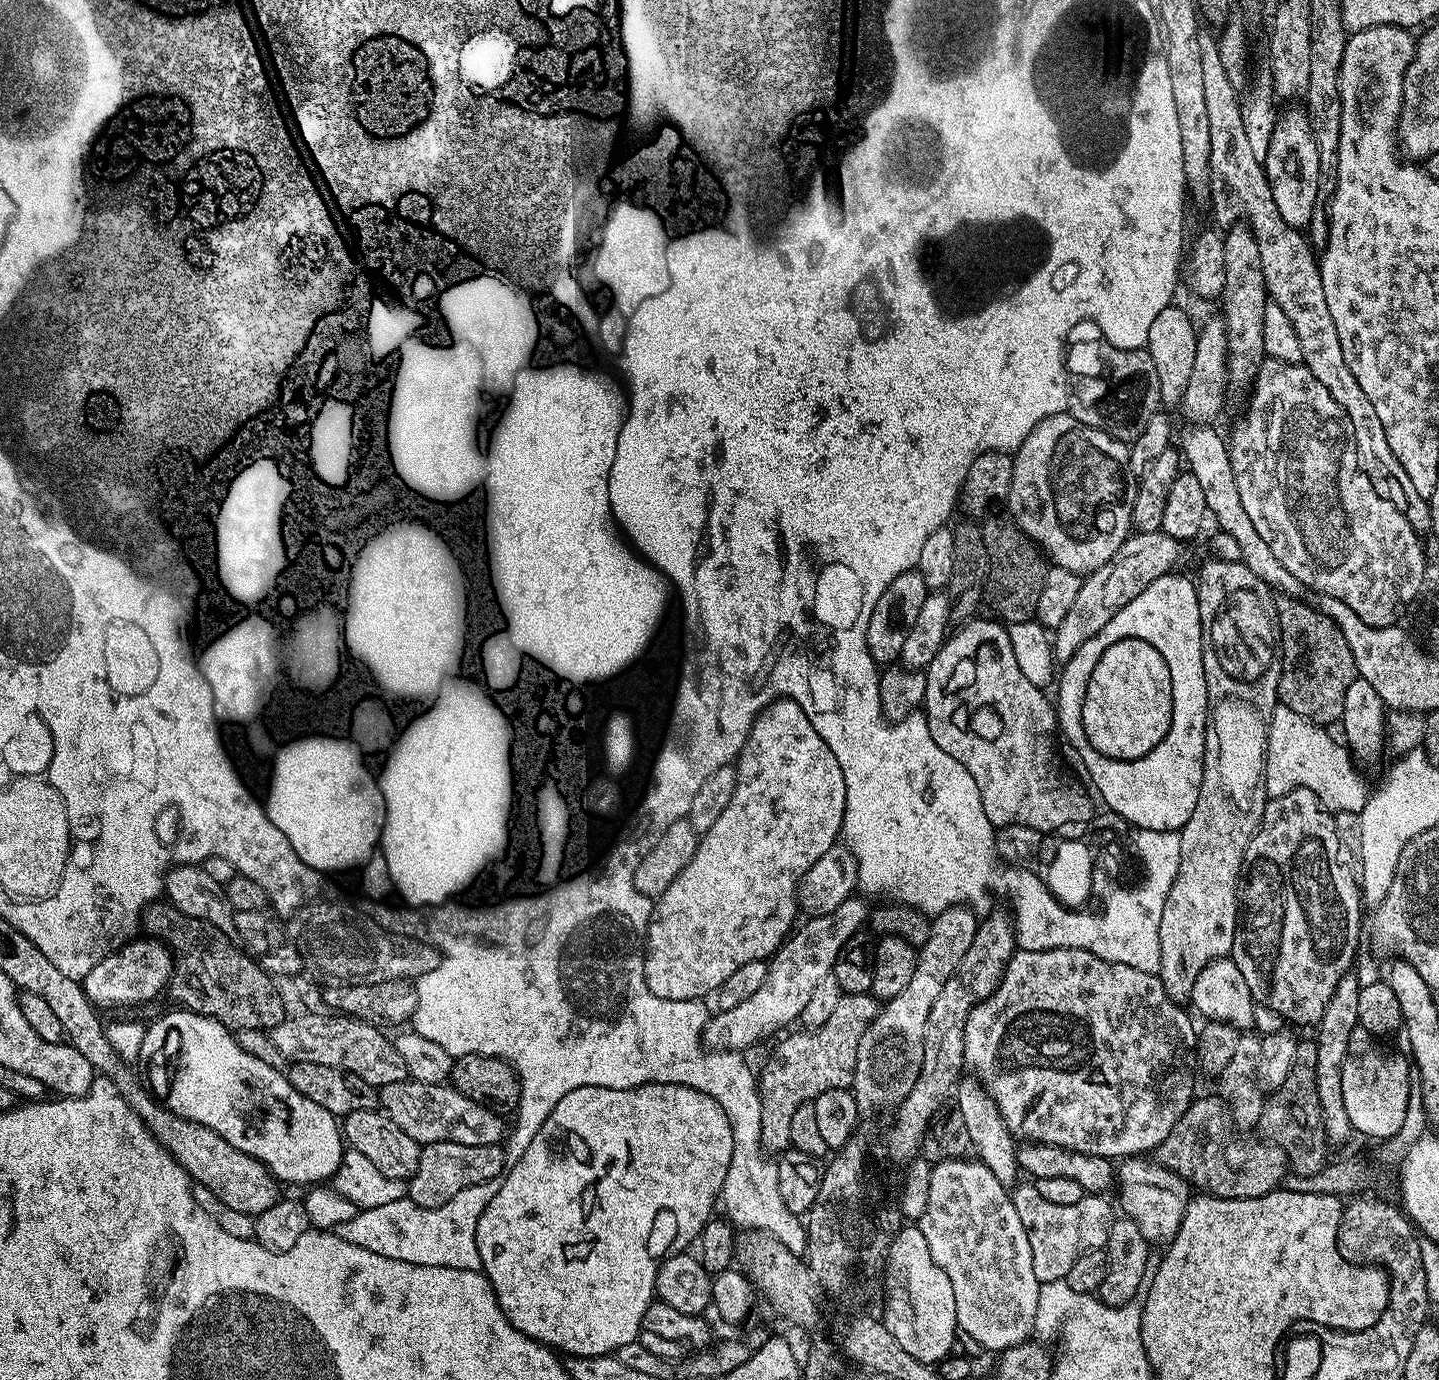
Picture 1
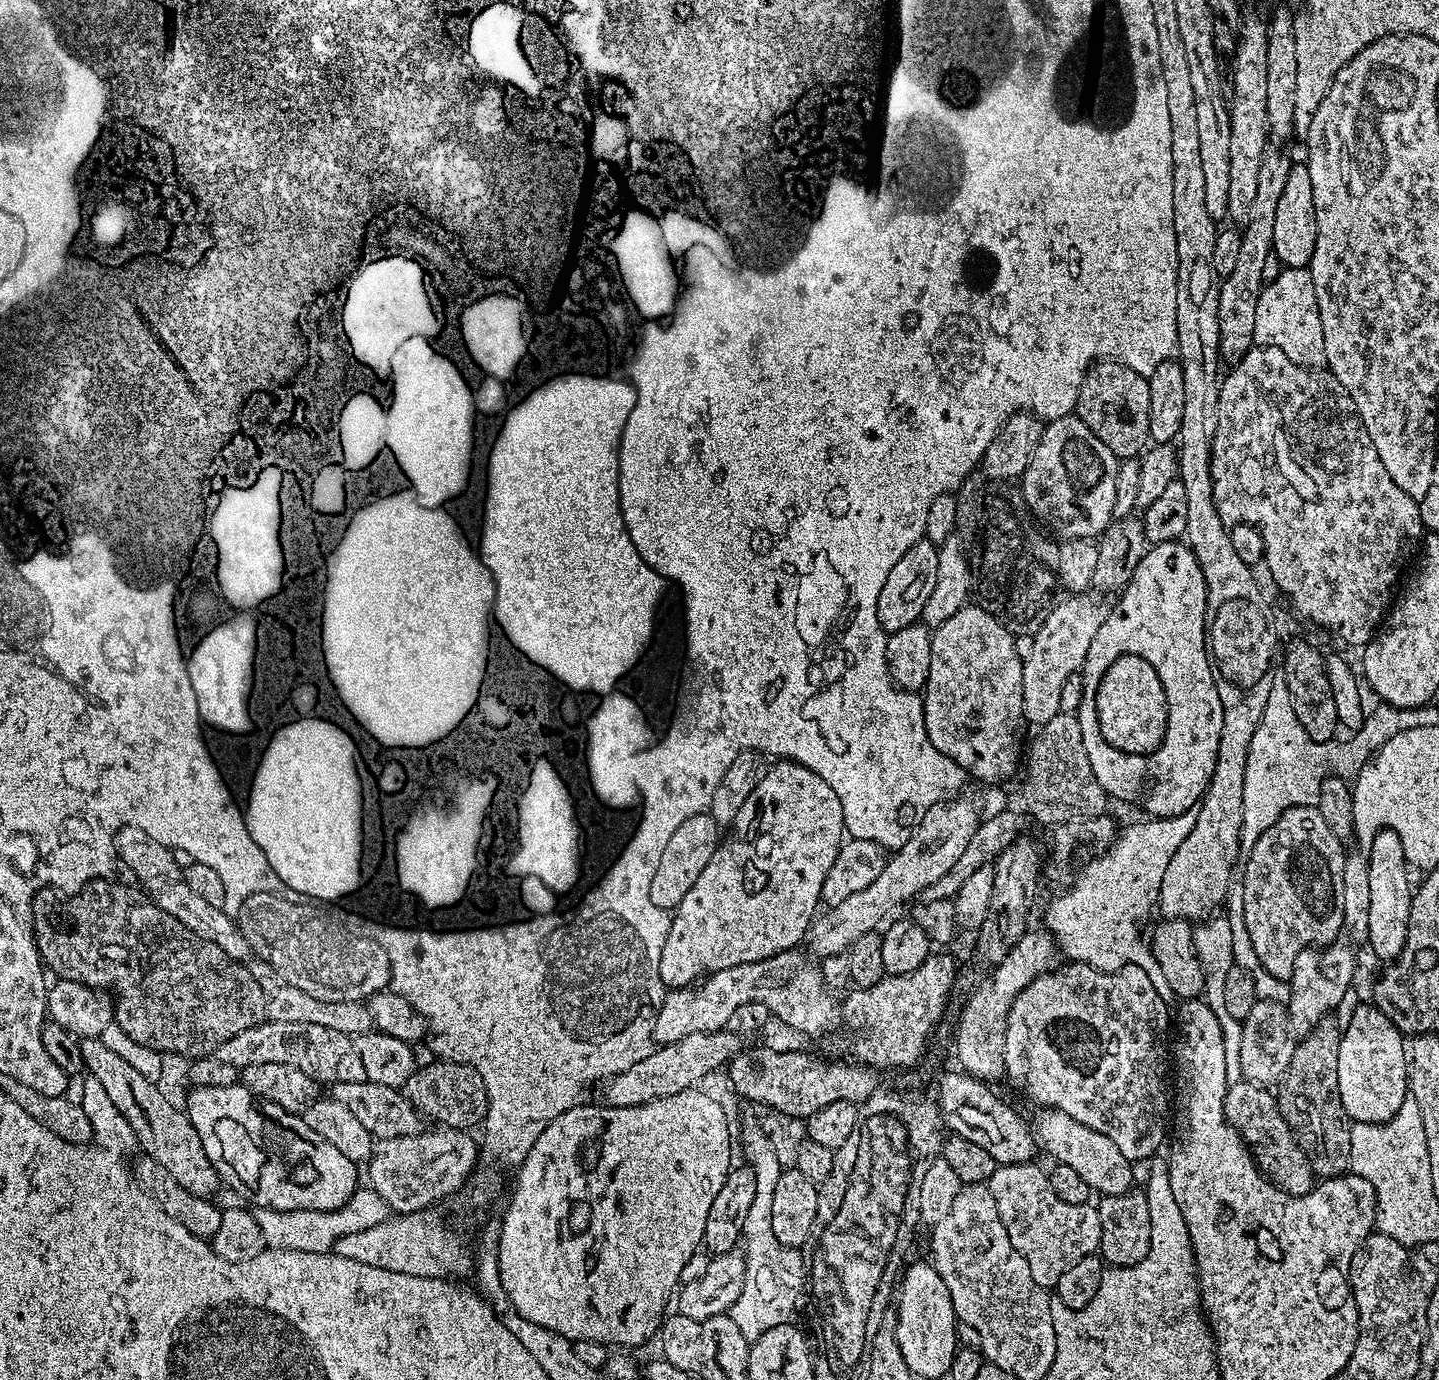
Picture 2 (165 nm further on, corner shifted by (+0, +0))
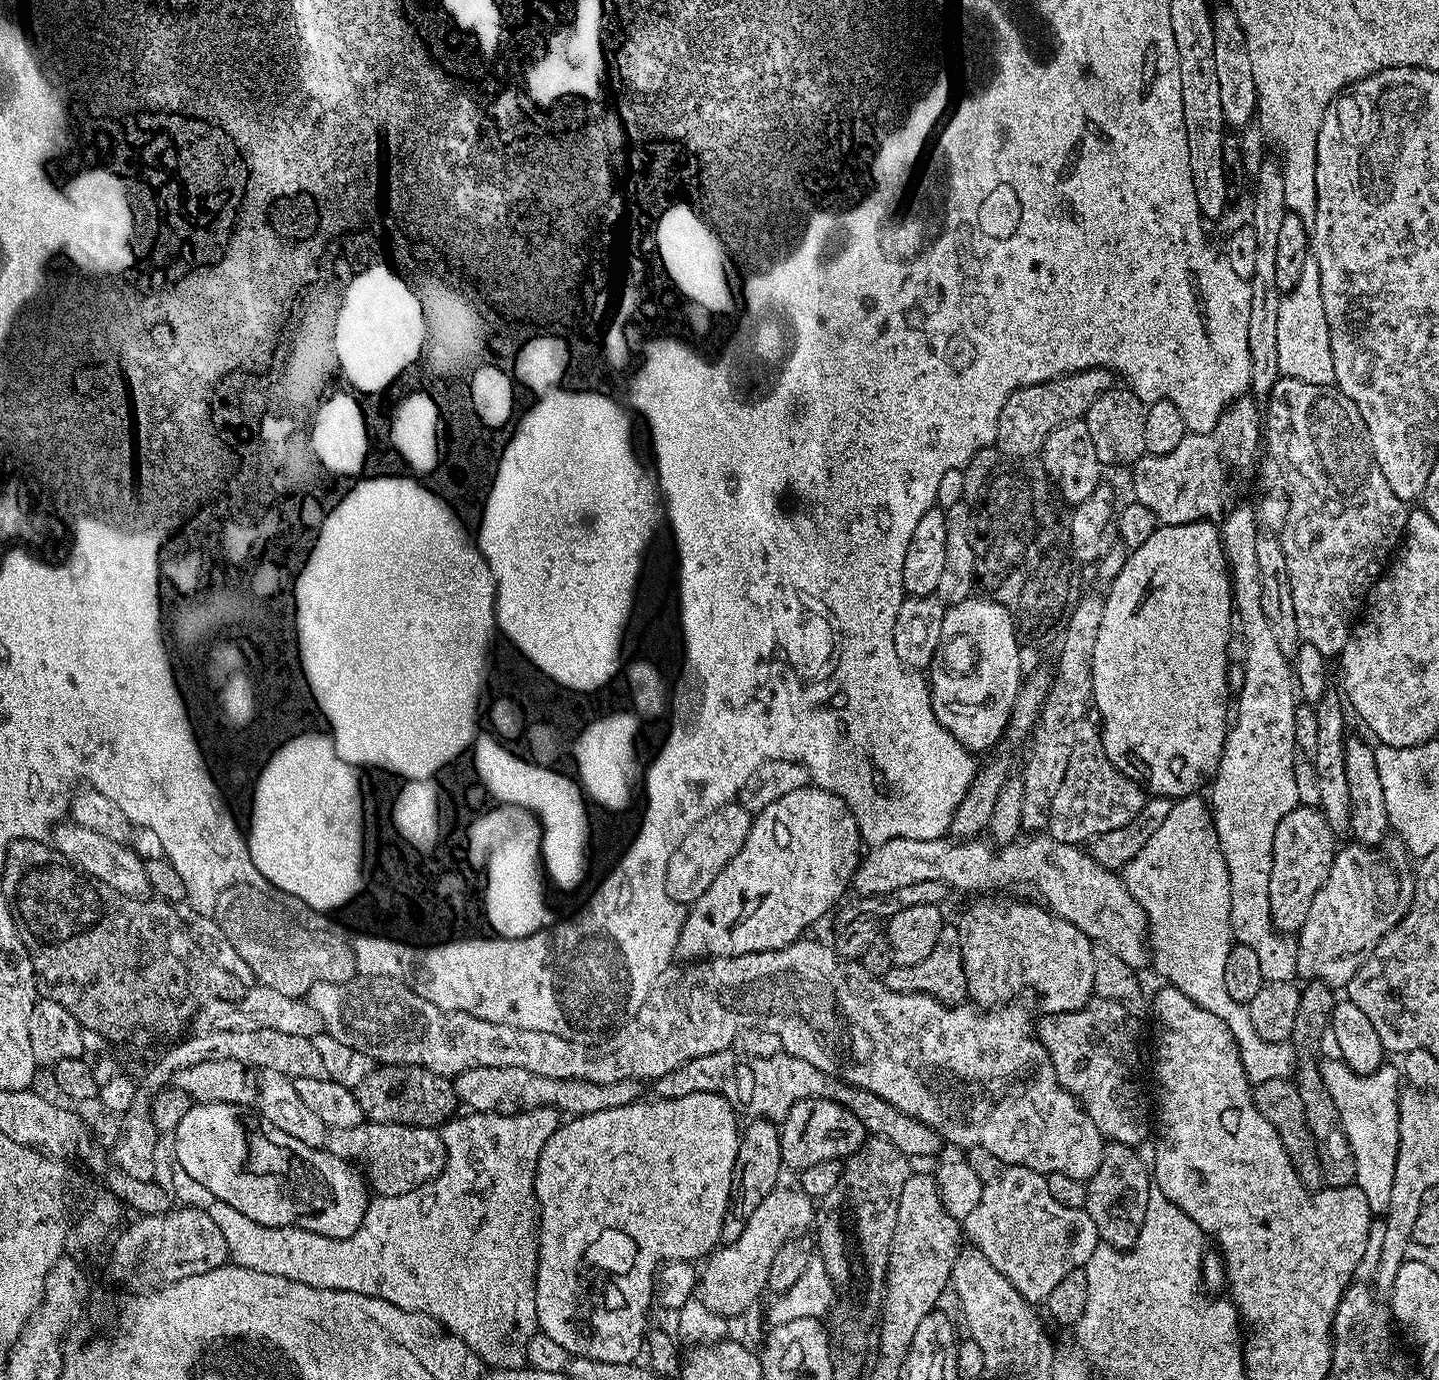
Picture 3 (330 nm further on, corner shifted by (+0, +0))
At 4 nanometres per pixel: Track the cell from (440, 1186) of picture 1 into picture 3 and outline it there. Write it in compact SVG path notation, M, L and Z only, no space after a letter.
M365 1122L349 1128L329 1128L326 1151L359 1169L376 1196L397 1196L421 1188L442 1171L448 1160L444 1143L435 1127L415 1128L405 1124Z

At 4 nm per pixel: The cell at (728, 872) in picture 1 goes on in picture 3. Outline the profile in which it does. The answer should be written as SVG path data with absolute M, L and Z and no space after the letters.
M809 786L802 790L794 790L792 794L785 794L782 798L770 802L770 806L766 806L762 811L753 815L752 825L746 834L746 840L742 842L742 848L738 850L738 854L734 854L734 858L730 858L730 862L718 874L718 878L714 878L714 882L710 882L710 888L706 890L706 894L702 894L702 898L695 900L687 909L684 925L678 934L676 956L684 962L695 962L697 960L711 960L713 956L730 958L751 952L769 952L785 948L788 944L795 944L807 933L804 931L815 920L822 919L828 911L831 913L845 899L844 891L849 891L852 876L856 873L856 865L860 863L861 855L860 827L854 822L852 811L842 802L842 798L838 798L833 792L828 792L825 788Z

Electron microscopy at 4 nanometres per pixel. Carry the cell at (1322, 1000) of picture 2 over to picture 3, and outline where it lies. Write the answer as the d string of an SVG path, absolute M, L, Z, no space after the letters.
M1386 838L1378 845L1357 844L1349 842L1336 853L1330 866L1330 874L1326 882L1314 894L1314 902L1310 902L1310 914L1306 914L1306 922L1300 927L1296 945L1298 946L1296 976L1301 981L1323 980L1333 990L1347 986L1354 978L1356 971L1366 962L1368 955L1378 946L1378 942L1407 914L1412 905L1416 877L1414 860L1404 841L1399 838Z

